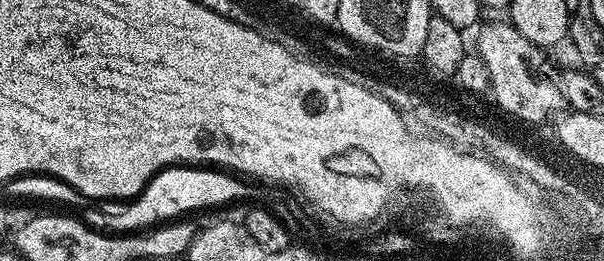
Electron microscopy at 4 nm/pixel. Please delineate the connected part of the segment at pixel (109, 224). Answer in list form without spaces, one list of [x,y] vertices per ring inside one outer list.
[[[193,165],[166,167],[164,170],[156,172],[144,190],[130,201],[95,201],[84,213],[81,213],[81,217],[94,230],[102,230],[106,233],[131,233],[180,218],[184,216],[181,214],[189,211],[217,207],[241,199],[258,200],[255,199],[259,195],[259,191],[255,187],[257,185],[247,183],[250,182],[213,167]]]

